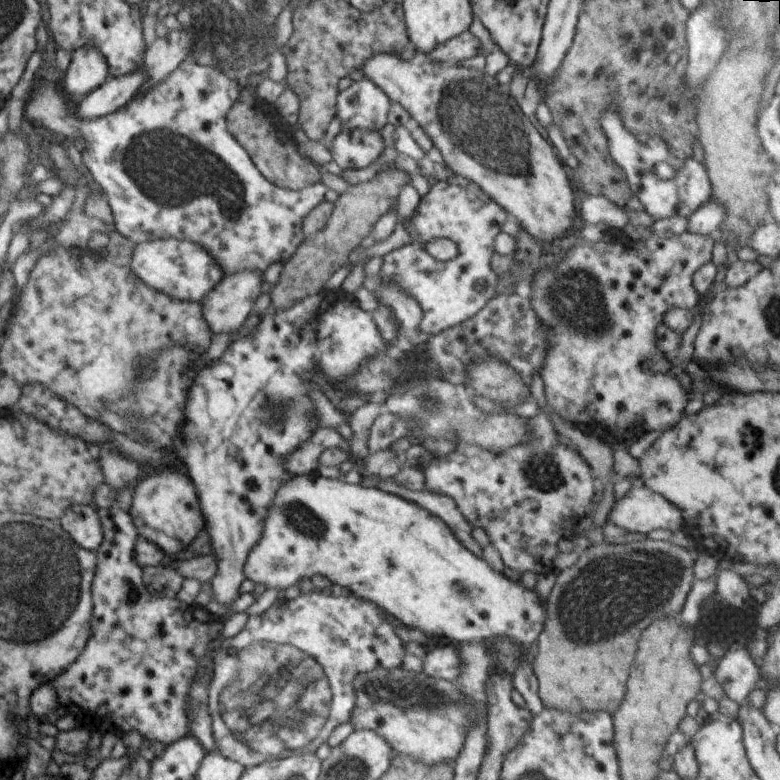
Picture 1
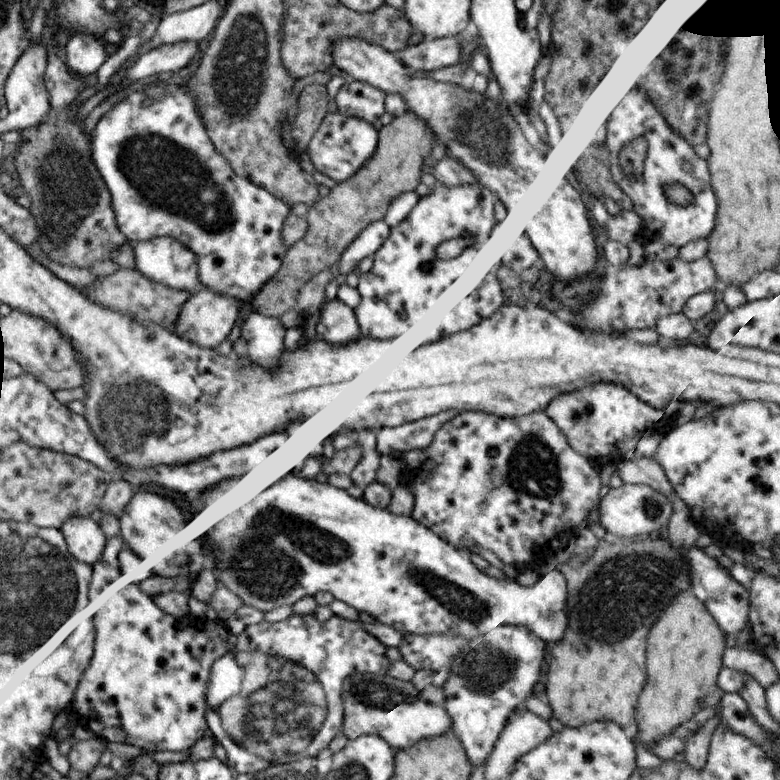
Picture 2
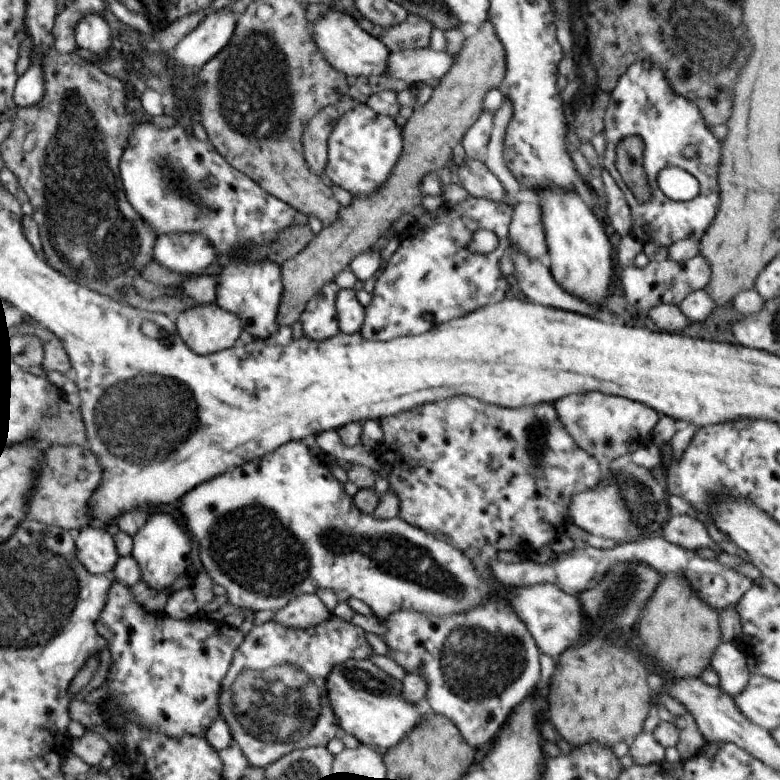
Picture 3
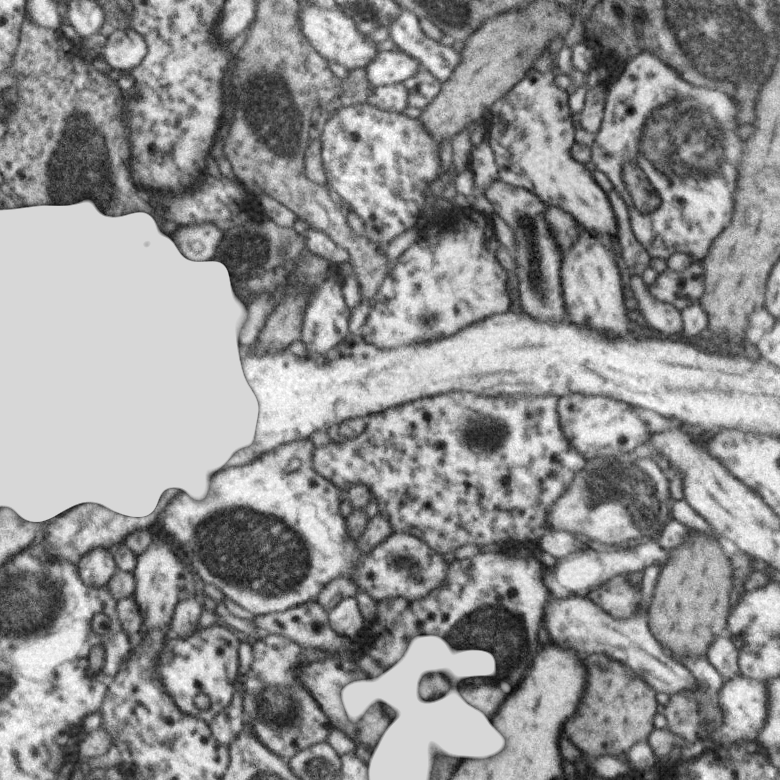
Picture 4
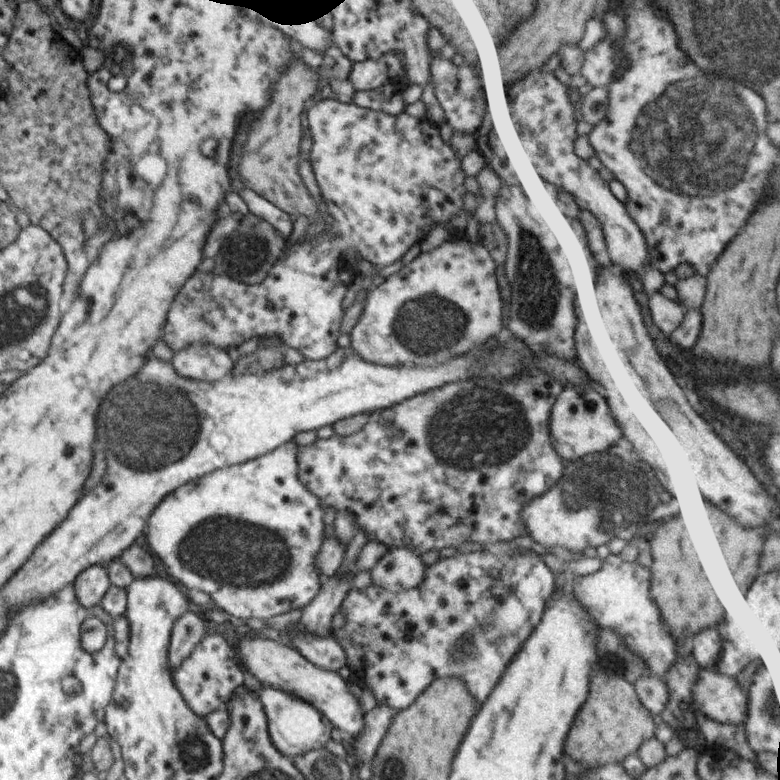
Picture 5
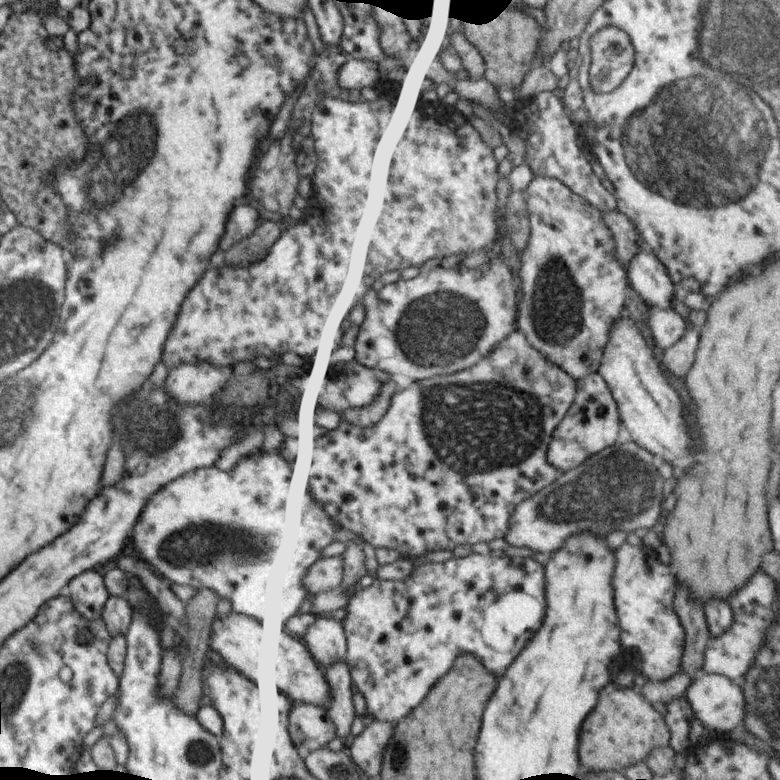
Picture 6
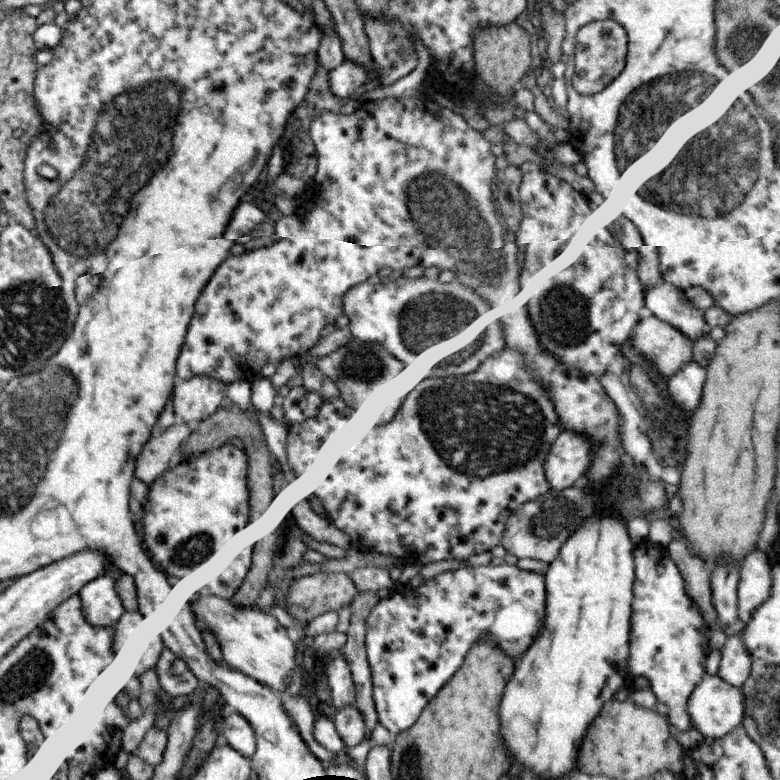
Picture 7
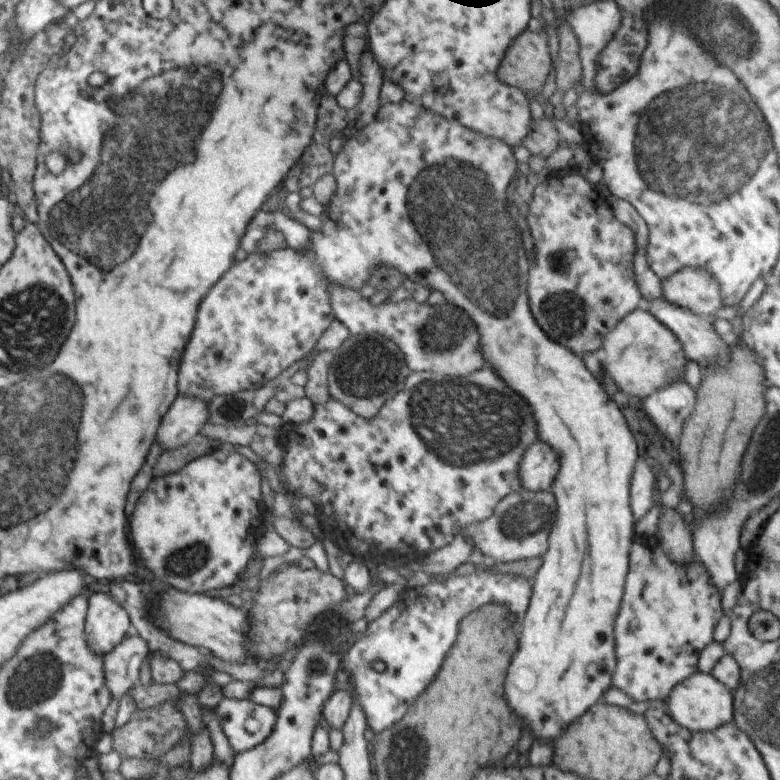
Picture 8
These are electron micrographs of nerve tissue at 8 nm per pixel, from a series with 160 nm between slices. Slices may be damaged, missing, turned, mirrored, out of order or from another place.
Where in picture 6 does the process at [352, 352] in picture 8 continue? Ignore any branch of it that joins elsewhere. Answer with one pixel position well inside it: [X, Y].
[372, 413]

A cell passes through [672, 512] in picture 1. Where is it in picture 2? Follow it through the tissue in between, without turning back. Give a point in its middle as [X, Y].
[629, 511]

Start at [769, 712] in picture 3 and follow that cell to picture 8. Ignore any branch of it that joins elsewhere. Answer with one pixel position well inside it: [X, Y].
[700, 703]

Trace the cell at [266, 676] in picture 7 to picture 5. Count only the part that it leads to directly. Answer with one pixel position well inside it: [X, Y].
[282, 668]

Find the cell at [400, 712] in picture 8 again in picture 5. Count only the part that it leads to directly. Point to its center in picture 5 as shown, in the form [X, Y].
[407, 640]

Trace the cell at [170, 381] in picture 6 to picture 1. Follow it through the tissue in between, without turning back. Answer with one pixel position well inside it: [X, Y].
[228, 308]

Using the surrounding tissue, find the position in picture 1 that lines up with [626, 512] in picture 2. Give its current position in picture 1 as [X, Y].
[619, 516]

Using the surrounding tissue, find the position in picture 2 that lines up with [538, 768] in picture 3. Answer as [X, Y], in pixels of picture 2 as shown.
[546, 766]

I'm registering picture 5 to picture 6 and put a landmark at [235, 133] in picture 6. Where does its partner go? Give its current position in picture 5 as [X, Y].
[235, 138]

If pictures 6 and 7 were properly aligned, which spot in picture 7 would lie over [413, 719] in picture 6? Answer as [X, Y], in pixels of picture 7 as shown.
[421, 724]

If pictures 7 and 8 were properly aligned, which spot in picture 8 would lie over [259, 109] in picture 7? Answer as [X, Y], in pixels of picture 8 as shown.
[270, 113]

